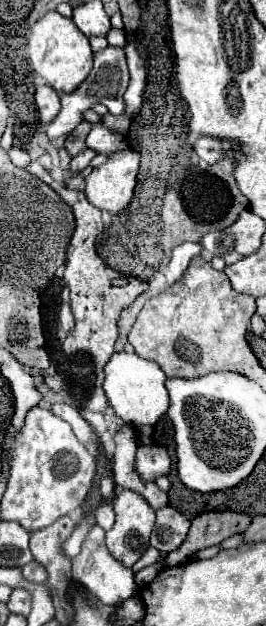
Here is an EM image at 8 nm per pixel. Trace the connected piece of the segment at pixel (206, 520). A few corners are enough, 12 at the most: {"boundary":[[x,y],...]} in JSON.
{"boundary":[[202,513],[192,519],[182,547],[168,553],[170,567],[192,553],[246,531],[250,515]]}

